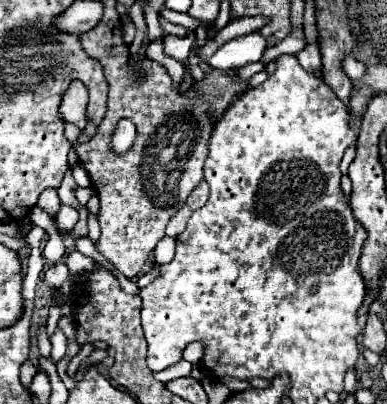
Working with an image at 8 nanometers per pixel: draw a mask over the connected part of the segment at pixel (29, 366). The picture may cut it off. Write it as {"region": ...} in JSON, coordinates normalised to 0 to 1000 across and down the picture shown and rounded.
{"region":[[[67,891],[57,906],[52,908],[52,943],[65,960],[72,960],[98,921],[98,913],[78,896],[78,891]]]}

